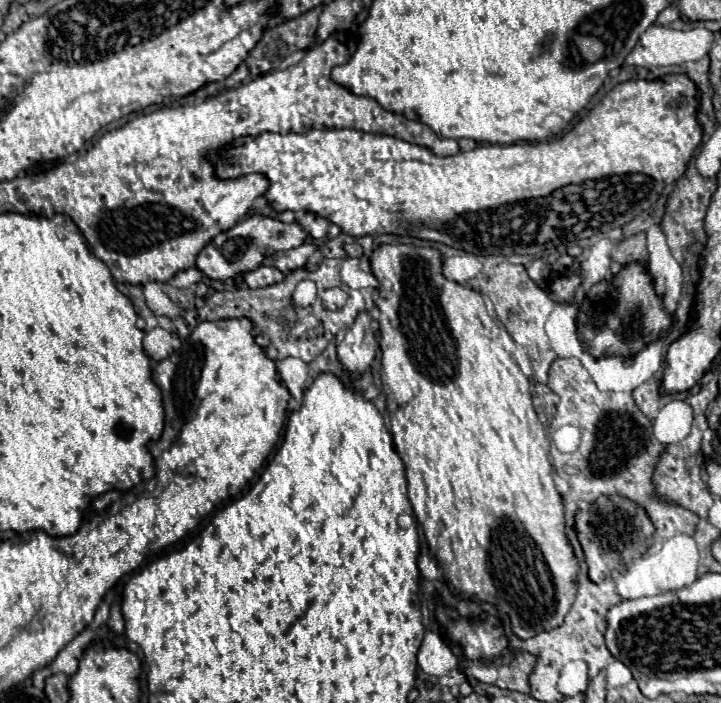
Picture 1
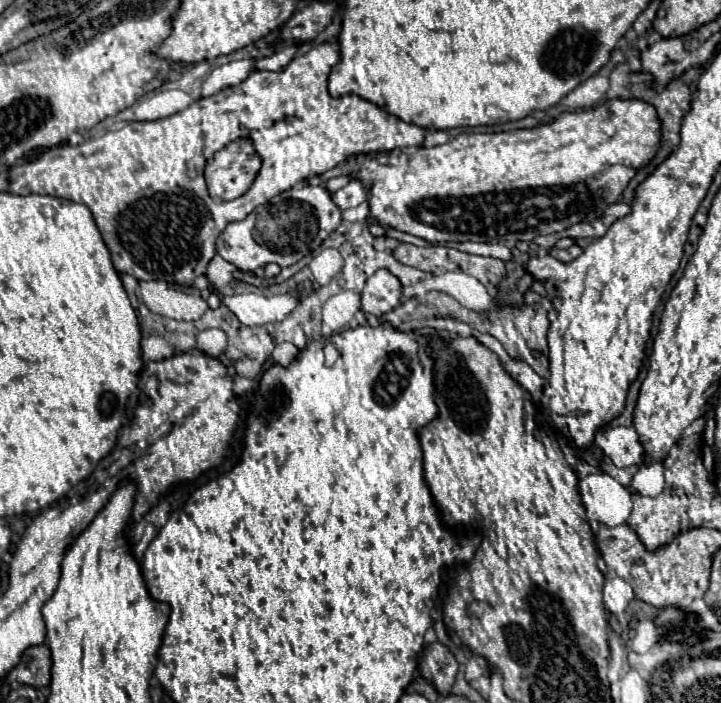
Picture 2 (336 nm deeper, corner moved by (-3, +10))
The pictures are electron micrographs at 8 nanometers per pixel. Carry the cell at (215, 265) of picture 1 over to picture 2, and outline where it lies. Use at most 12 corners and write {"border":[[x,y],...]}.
{"border":[[298,184],[232,222],[218,254],[242,272],[318,250],[342,210]]}

